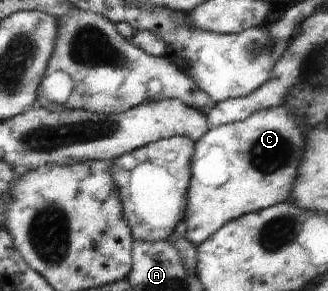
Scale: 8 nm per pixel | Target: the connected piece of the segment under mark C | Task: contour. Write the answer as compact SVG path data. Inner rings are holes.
M288 104L254 112L241 122L209 129L194 146L190 186L187 192L188 204L186 204L186 216L183 218L188 227L186 240L200 246L224 224L240 216L289 201L308 134L303 115L298 110L290 108Z

